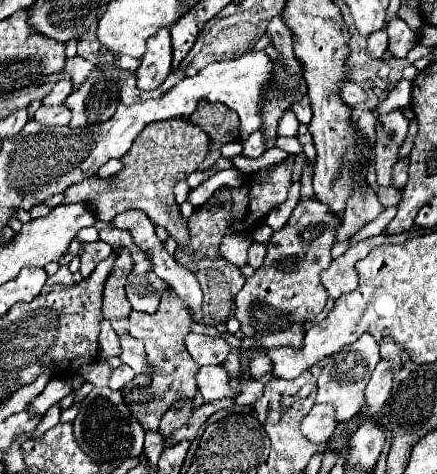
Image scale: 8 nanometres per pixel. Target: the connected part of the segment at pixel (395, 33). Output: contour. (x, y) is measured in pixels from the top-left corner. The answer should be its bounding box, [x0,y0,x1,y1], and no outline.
[387,17,415,59]

